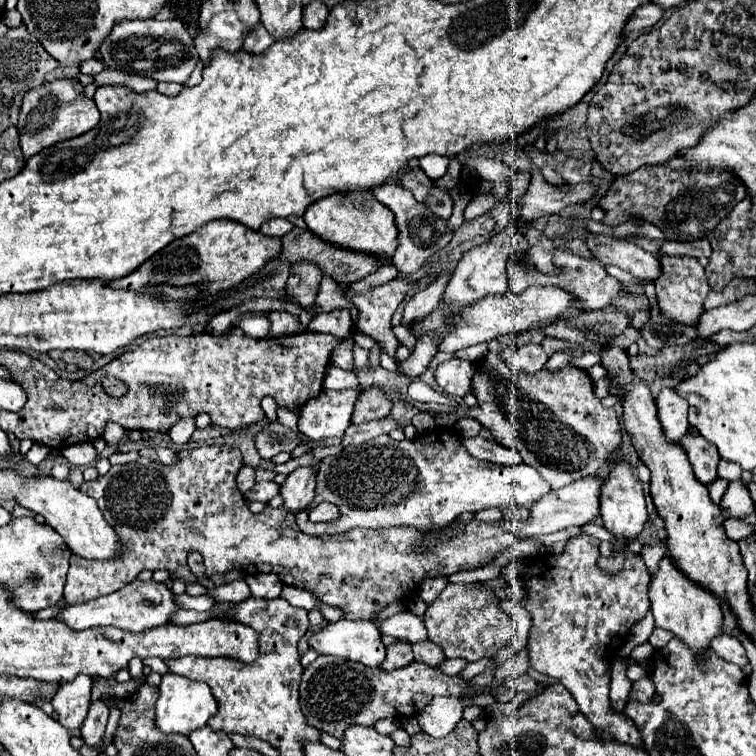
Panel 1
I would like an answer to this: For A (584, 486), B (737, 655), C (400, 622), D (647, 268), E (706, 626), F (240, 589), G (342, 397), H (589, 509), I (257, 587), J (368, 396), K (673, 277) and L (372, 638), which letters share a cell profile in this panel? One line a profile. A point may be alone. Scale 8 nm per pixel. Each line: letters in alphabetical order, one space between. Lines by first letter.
A H
B
C
D
E
F
G
I
J
K
L

